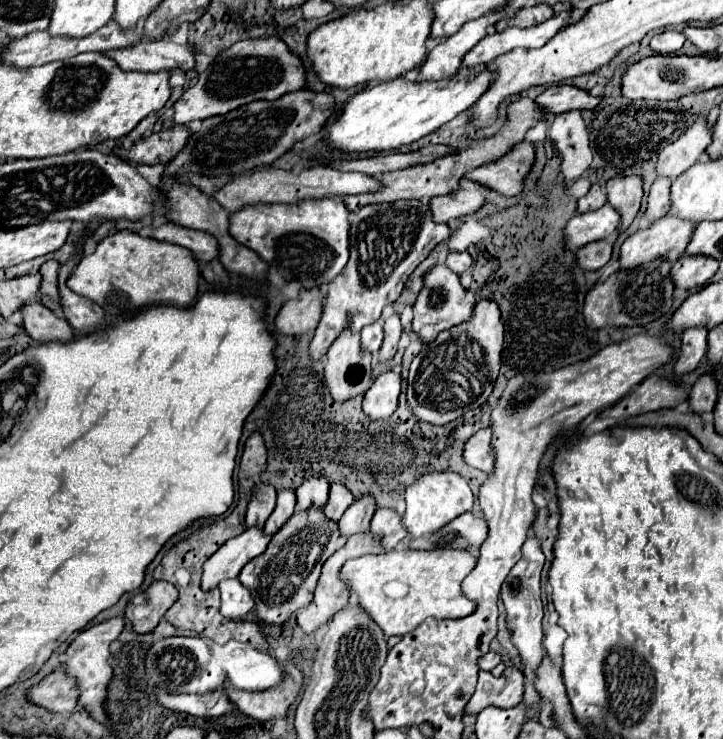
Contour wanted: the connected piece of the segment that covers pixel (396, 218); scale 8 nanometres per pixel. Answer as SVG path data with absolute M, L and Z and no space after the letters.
M394 201L382 205L366 205L350 215L350 259L332 283L328 283L328 297L316 335L310 343L312 359L320 359L334 343L336 335L346 325L346 313L352 315L352 331L360 331L364 325L374 323L384 305L394 303L410 273L430 255L430 251L444 239L448 239L448 225L432 221L428 203L420 201Z

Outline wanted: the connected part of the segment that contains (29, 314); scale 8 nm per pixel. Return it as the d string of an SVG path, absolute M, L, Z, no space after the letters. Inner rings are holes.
M28 301L20 309L20 313L24 317L24 329L34 341L46 343L46 341L70 341L72 339L72 329L68 321L62 317L56 317L42 303Z

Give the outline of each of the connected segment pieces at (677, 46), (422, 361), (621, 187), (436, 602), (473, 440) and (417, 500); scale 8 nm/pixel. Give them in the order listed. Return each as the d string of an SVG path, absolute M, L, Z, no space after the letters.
M668 29L656 37L652 37L650 41L650 47L656 51L656 53L662 53L662 55L670 55L670 53L676 53L682 49L686 37L684 33L680 31L674 31L674 29Z
M480 299L468 321L440 333L434 343L414 357L406 395L416 417L432 425L446 425L466 411L484 405L498 377L502 343L504 327L498 305L490 299Z
M642 175L612 177L606 183L606 191L608 191L608 203L622 215L622 225L620 225L620 231L622 231L634 221L640 209L642 195L644 195Z
M434 549L434 551L390 551L350 559L342 567L342 579L356 591L358 603L382 627L386 637L406 635L424 619L436 617L468 617L476 603L462 595L464 577L476 567L476 557L466 549Z
M480 429L464 445L464 461L470 467L476 467L476 469L480 469L484 473L492 473L490 437L492 437L492 431Z
M432 471L432 473L422 475L412 485L406 487L404 525L406 525L406 529L408 529L408 533L412 537L430 535L432 531L438 531L440 527L444 527L446 523L456 519L456 515L462 515L462 513L470 511L472 503L474 503L472 491L470 491L468 483L458 473L452 473L452 471L442 471L442 473Z

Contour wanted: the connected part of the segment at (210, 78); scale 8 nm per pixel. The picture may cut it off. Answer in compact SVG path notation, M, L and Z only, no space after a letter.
M278 37L244 39L234 43L226 53L218 55L210 67L200 73L198 83L190 87L174 105L174 123L188 125L190 121L204 121L208 117L226 115L232 109L248 105L256 99L274 101L286 93L306 87L306 71L302 59L288 49Z

